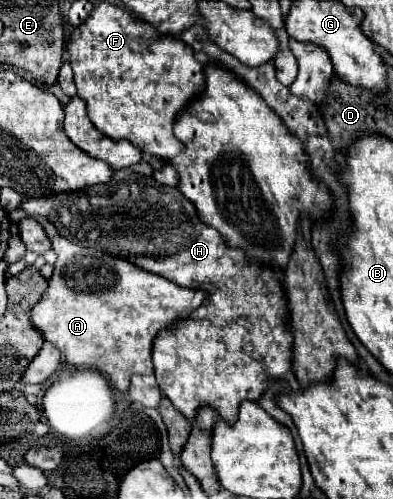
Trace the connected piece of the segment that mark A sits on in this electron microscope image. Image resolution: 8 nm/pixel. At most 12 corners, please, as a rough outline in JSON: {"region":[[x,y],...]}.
{"region":[[50,238],[32,324],[124,392],[198,308],[130,260]]}

